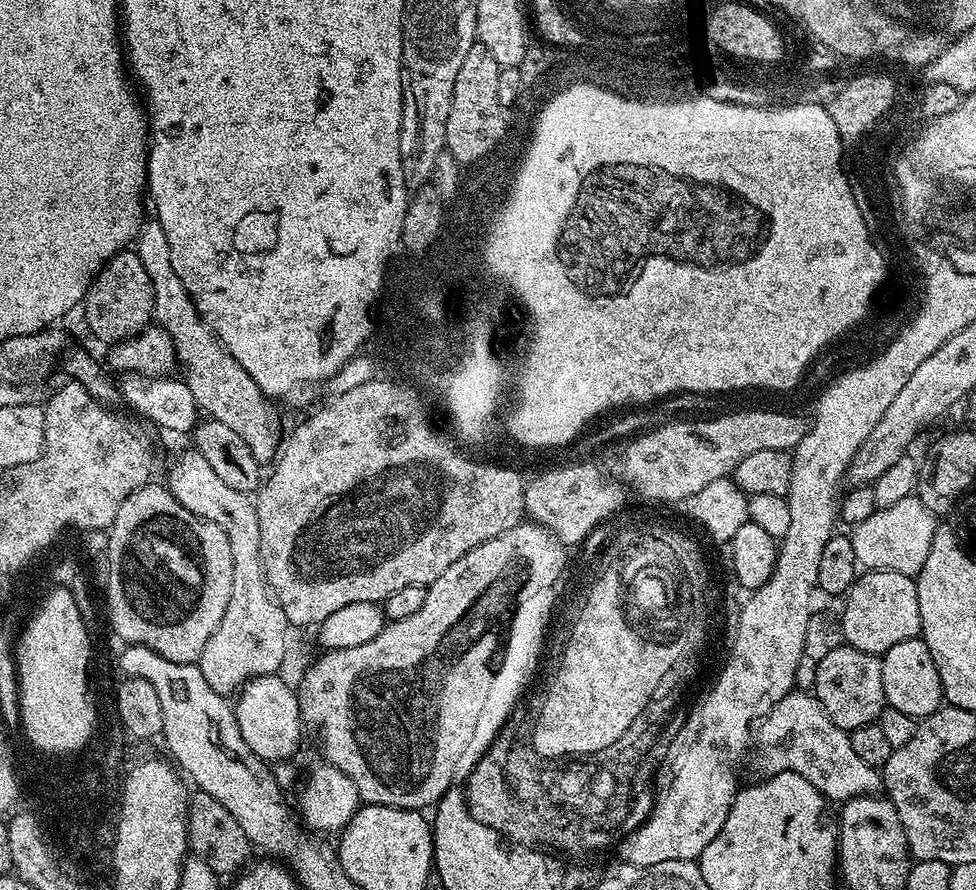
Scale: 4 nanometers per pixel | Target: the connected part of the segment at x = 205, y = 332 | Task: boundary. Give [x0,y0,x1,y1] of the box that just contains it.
[150,259,282,463]

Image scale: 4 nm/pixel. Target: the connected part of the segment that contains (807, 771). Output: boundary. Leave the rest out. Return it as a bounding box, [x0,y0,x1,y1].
[754,692,881,802]

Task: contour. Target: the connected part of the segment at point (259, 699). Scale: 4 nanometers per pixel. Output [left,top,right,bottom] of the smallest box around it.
[234,674,300,762]

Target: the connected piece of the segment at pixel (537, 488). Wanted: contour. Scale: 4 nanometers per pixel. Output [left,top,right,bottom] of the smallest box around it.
[524,464,620,540]

